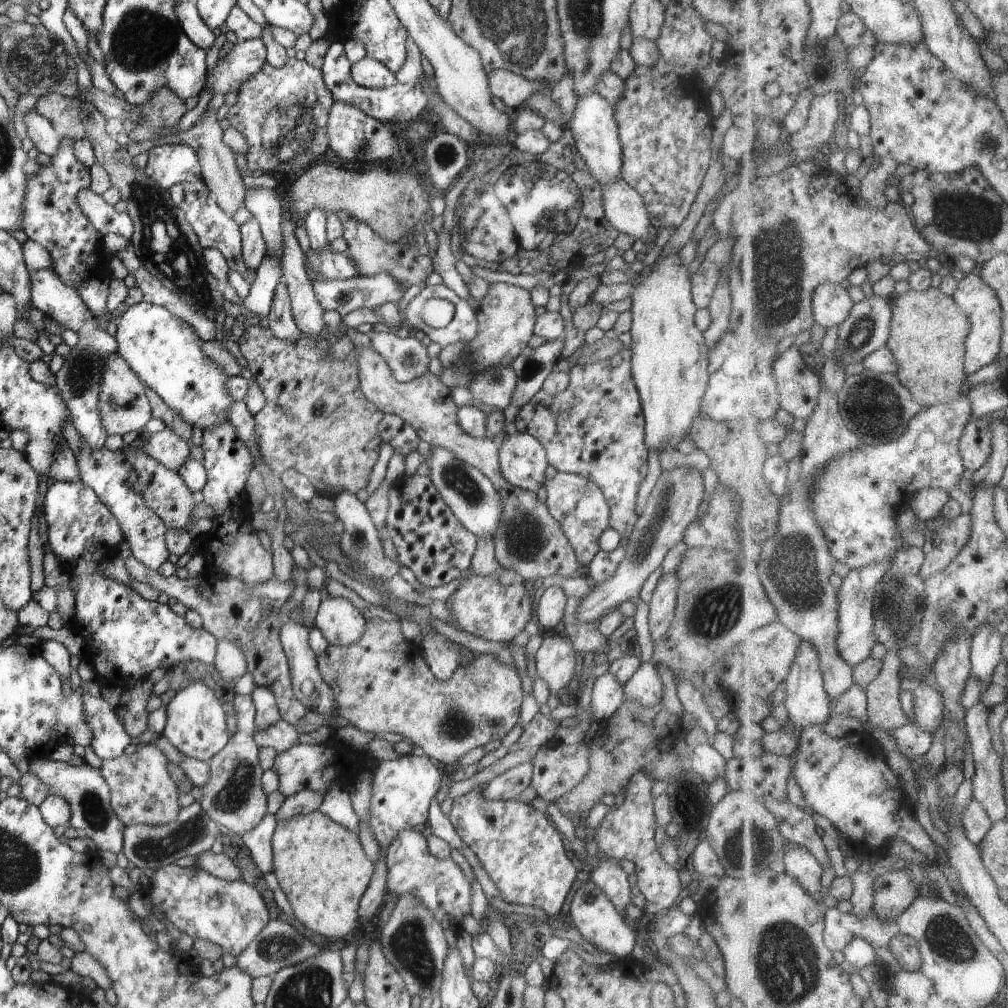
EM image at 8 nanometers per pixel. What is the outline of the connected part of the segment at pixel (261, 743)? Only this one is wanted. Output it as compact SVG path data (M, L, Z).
M285 720L268 726L268 728L255 728L254 740L259 747L274 748L277 753L290 750L299 744L299 733L293 724L288 724Z

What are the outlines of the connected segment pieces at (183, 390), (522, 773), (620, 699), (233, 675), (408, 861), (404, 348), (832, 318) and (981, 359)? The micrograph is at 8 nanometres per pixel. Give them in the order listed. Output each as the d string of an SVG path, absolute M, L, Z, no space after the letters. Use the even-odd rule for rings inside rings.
M141 301L118 317L117 353L128 363L138 378L156 392L172 412L182 416L192 428L204 432L228 422L228 408L234 404L226 382L228 376L202 350L203 341L193 327L174 316L167 308Z
M531 762L517 765L486 784L482 796L486 800L518 799L522 790L530 786L532 775L533 764Z
M608 671L595 680L591 695L589 709L598 723L612 718L614 712L626 700L622 684Z
M228 640L218 642L213 665L218 674L228 682L234 682L247 673L247 659L242 650Z
M412 828L402 830L388 846L386 852L388 876L386 879L387 892L392 892L396 898L404 894L414 894L422 906L426 906L432 916L440 922L444 930L453 930L457 936L463 931L462 918L468 916L472 908L472 885L466 874L451 858L438 860L428 852L427 837Z
M373 332L369 334L374 350L386 360L390 372L401 383L407 383L429 372L431 358L426 346L416 337L401 338L397 333Z
M824 282L814 294L814 306L817 322L828 329L844 324L856 303L848 288L840 283Z
M972 272L964 277L954 293L958 304L971 316L973 331L968 337L966 368L969 375L978 372L981 368L999 361L1002 354L1002 343L1004 340L1004 306L999 292L988 284L987 280L980 274Z

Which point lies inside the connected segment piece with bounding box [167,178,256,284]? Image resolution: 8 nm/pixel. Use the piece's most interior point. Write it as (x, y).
(215, 229)

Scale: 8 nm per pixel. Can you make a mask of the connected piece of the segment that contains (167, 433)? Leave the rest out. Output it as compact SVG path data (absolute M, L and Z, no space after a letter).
M170 428L151 434L146 440L136 438L130 448L138 448L150 458L160 462L168 470L178 472L184 464L190 460L190 445L182 440L178 434L174 434Z

